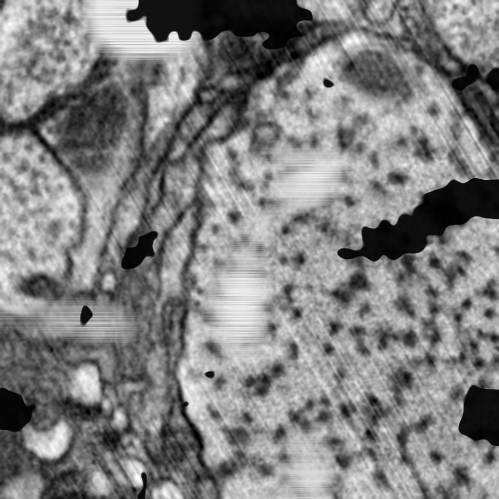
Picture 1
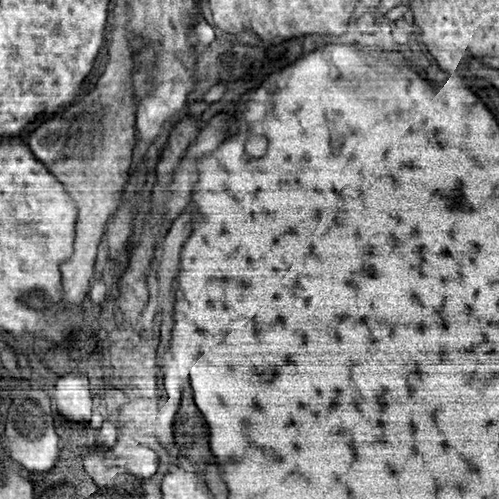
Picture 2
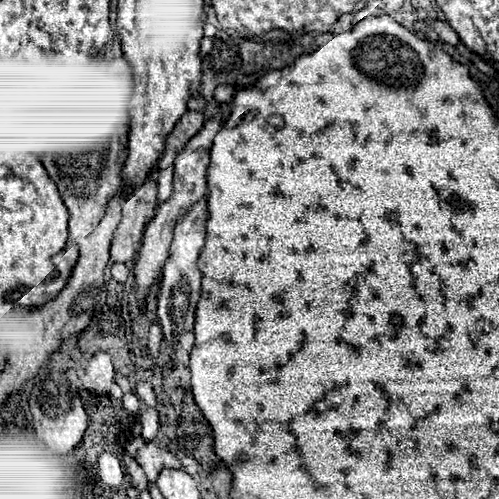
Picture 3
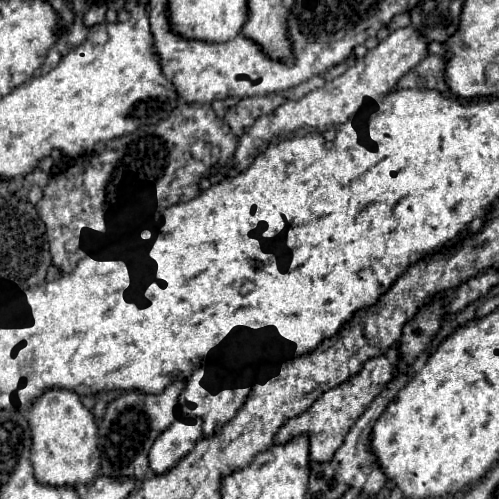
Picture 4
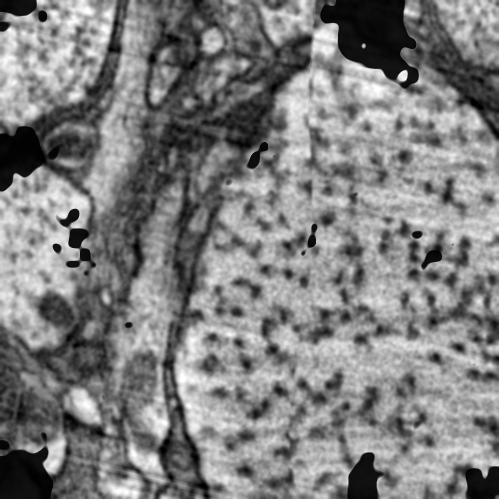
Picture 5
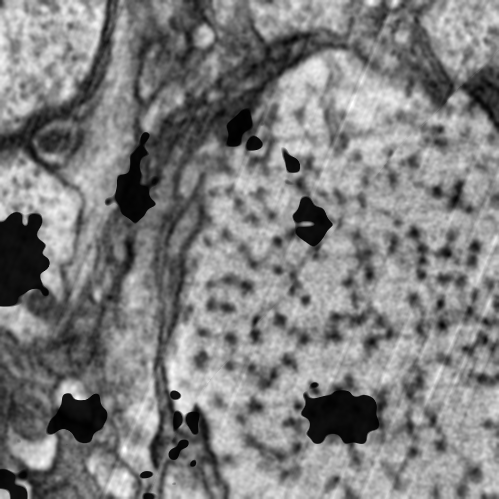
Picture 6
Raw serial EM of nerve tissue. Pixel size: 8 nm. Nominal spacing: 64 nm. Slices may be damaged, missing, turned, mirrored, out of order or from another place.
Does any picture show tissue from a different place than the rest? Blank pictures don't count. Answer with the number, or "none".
4

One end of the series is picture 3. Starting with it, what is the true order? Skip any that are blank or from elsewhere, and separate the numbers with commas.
3, 1, 2, 6, 5

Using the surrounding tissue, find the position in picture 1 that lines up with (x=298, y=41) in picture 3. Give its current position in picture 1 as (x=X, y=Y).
(x=310, y=31)

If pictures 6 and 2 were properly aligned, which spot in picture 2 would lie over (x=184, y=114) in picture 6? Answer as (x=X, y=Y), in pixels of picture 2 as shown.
(x=183, y=113)

